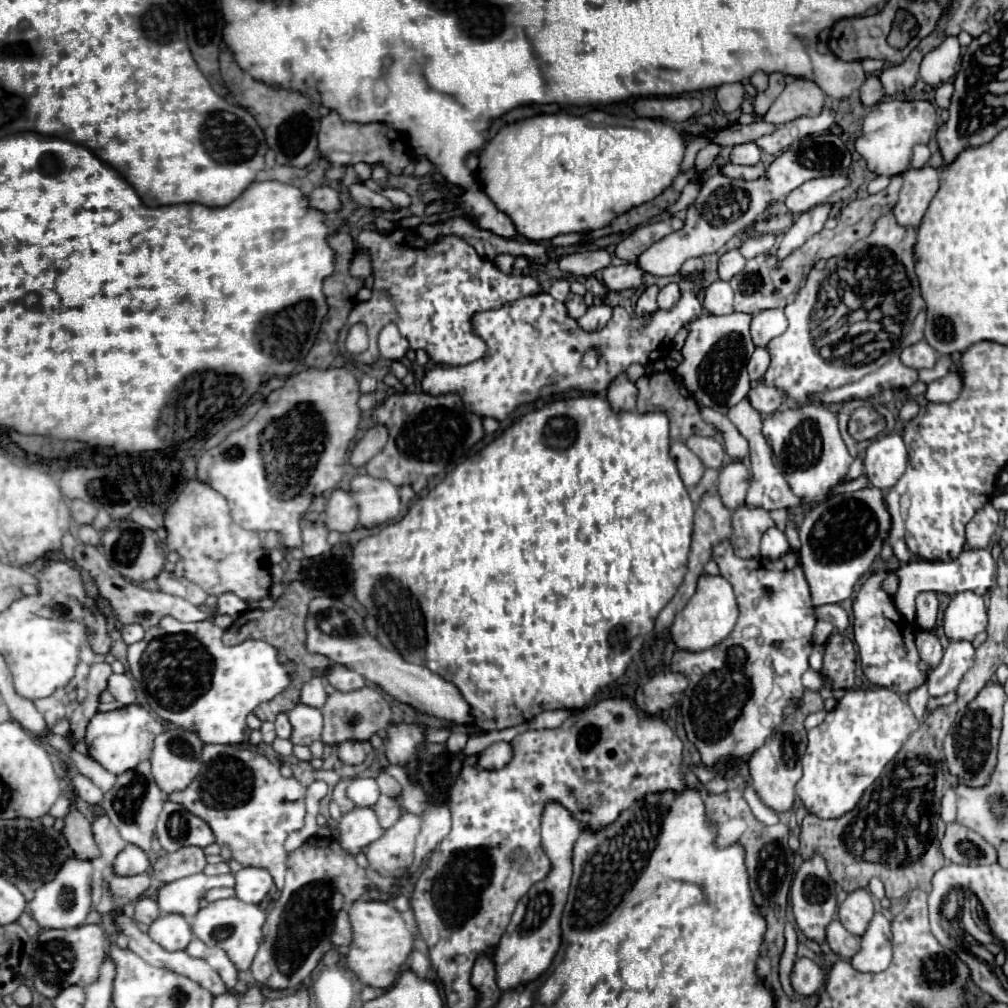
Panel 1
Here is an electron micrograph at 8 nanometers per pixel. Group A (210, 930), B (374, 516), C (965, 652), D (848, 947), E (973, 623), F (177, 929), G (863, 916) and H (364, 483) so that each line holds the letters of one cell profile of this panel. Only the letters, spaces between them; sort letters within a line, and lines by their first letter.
A
B H
C
D
E
F
G

